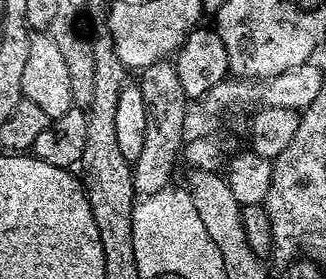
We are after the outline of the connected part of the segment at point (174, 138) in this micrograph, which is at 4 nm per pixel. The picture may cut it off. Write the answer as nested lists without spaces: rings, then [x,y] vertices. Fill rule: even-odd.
[[[173,61],[153,63],[140,72],[139,86],[143,93],[143,105],[147,105],[147,129],[143,129],[143,149],[133,164],[133,189],[144,197],[159,193],[174,182],[173,170],[186,142],[185,106],[187,100],[179,81],[177,64]]]

